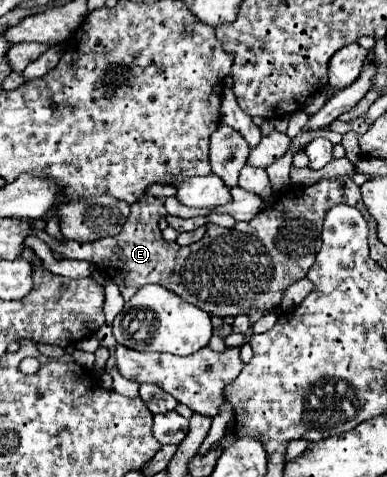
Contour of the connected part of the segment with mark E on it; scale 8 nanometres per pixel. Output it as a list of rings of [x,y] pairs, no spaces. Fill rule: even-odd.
[[[345,175],[345,177],[321,179],[309,187],[295,187],[295,189],[287,191],[285,195],[281,195],[279,203],[273,205],[269,211],[261,211],[257,217],[253,217],[247,223],[245,221],[235,223],[235,227],[231,227],[231,229],[207,223],[205,237],[201,241],[189,245],[189,247],[179,247],[177,243],[169,243],[163,239],[161,229],[159,229],[157,219],[155,219],[155,209],[165,209],[165,199],[151,197],[151,195],[143,195],[139,201],[135,201],[131,205],[131,215],[127,217],[123,231],[115,237],[103,237],[103,239],[97,239],[93,243],[67,241],[61,245],[49,237],[45,230],[33,229],[31,235],[45,241],[53,253],[61,253],[67,259],[89,261],[95,267],[105,269],[107,275],[117,283],[123,299],[129,299],[131,295],[137,293],[137,289],[141,289],[147,283],[157,283],[157,285],[171,289],[181,299],[197,305],[199,309],[203,309],[207,313],[215,313],[221,317],[225,317],[225,315],[233,317],[237,313],[245,313],[245,309],[249,309],[247,305],[251,305],[257,311],[271,311],[271,309],[279,307],[283,291],[291,283],[303,279],[307,275],[309,267],[313,265],[315,255],[317,255],[319,245],[321,245],[321,217],[337,203],[349,203],[351,207],[361,209],[361,213],[365,215],[361,191],[353,183],[353,179]]]

